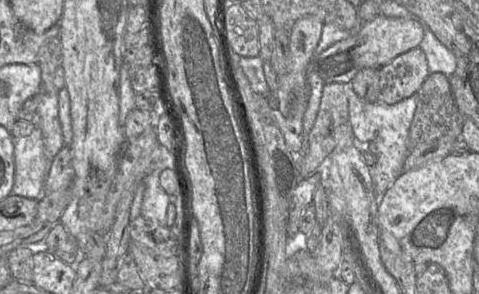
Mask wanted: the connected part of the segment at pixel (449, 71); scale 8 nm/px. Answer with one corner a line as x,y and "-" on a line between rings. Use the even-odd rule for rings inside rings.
423,24
424,37
419,45
426,55
430,73
440,72
450,78
457,67
456,56

